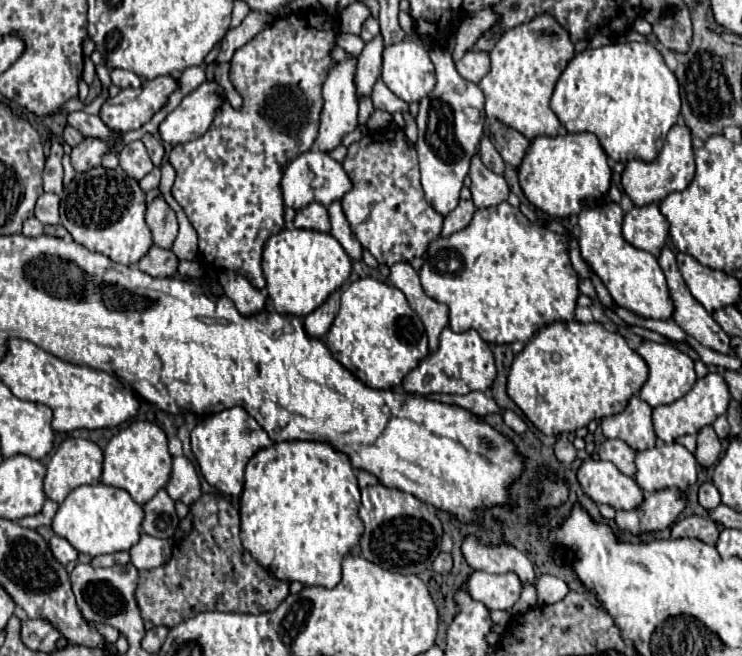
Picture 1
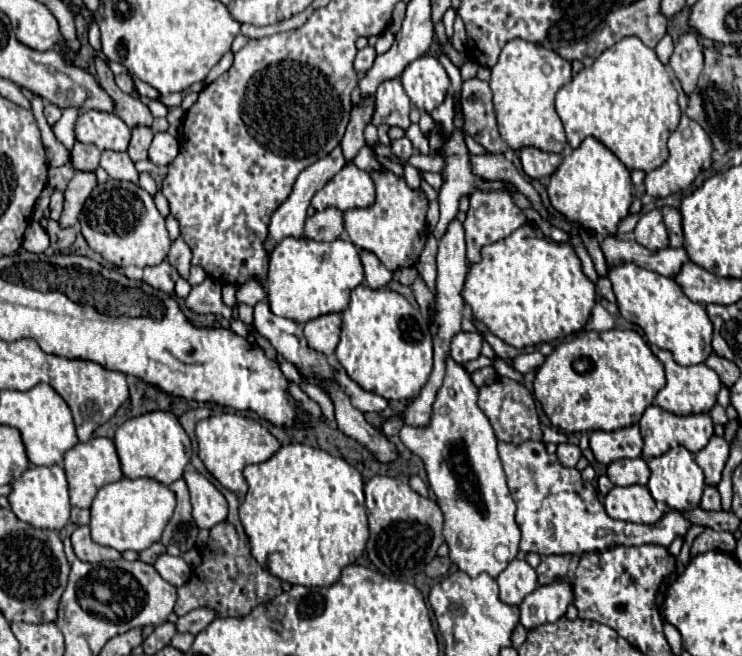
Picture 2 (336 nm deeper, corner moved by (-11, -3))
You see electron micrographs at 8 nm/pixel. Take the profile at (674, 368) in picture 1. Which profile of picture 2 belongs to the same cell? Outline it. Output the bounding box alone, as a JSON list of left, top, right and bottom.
[656,349,722,415]

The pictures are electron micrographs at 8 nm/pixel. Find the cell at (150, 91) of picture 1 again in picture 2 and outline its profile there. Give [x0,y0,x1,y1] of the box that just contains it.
[76,109,132,151]

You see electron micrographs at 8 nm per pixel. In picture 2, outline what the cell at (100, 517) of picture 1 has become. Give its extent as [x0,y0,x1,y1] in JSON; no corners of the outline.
[90,479,176,551]

